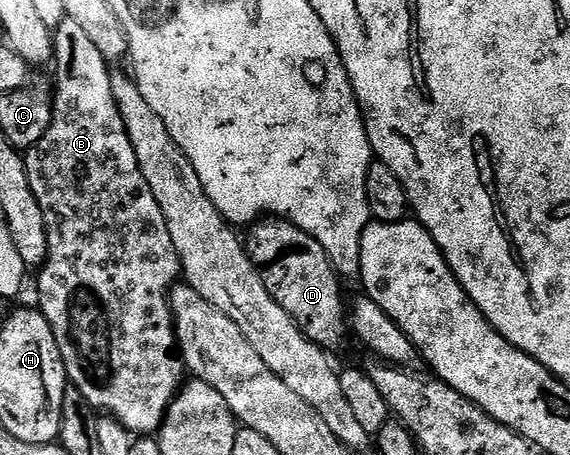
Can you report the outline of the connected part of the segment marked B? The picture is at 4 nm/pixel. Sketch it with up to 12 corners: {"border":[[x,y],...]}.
{"border":[[54,27],[25,153],[37,307],[70,386],[136,436],[185,382],[181,279],[113,71]]}

